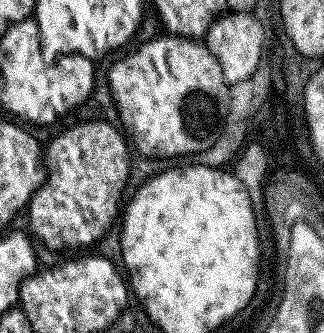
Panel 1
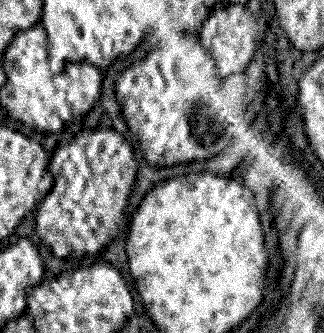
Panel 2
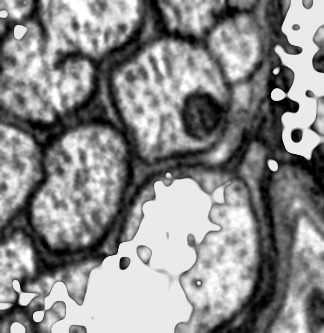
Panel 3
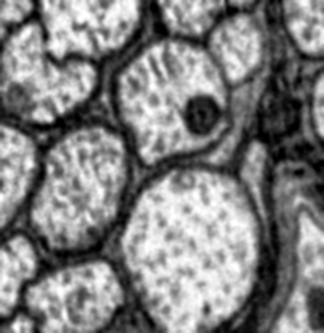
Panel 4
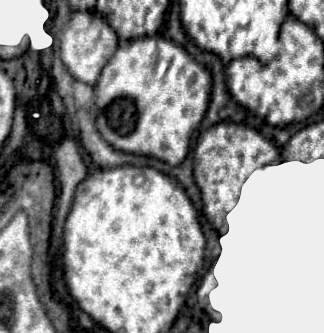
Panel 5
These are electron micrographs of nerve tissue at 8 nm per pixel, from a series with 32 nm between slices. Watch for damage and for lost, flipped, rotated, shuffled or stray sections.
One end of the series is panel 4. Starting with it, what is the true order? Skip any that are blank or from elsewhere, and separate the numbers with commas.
4, 5, 3, 2, 1

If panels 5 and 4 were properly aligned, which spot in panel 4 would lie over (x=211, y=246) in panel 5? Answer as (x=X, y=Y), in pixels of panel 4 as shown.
(x=112, y=246)

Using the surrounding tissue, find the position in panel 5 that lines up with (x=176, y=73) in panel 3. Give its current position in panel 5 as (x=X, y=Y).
(x=147, y=73)

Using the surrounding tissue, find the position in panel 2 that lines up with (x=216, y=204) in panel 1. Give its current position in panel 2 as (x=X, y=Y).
(x=222, y=211)

